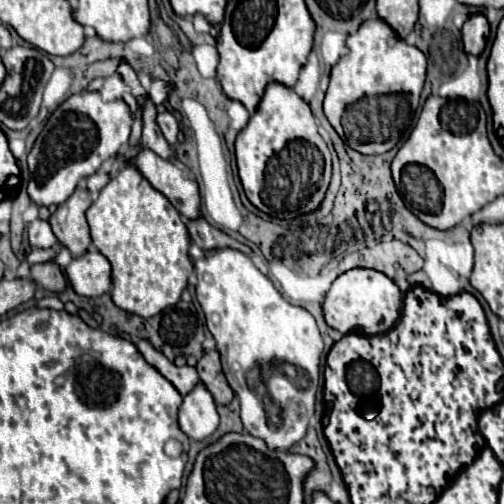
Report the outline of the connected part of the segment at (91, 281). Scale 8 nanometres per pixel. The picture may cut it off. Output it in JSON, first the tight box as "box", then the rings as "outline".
{"box":[66,248,112,296],"outline":[[[90,248],[84,256],[70,262],[66,268],[66,276],[80,296],[102,296],[112,288],[112,270],[106,256],[102,256],[96,248]]]}

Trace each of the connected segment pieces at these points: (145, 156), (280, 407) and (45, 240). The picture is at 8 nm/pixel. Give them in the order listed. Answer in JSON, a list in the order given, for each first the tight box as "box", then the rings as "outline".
[{"box":[132,148,200,220],"outline":[[[144,148],[132,162],[142,176],[158,190],[162,192],[174,208],[186,218],[194,220],[200,216],[200,196],[198,196],[198,184],[194,180],[188,180],[176,164],[160,158],[152,150]]]},{"box":[194,248,324,450],"outline":[[[224,248],[208,252],[206,258],[194,262],[194,266],[198,272],[196,298],[206,314],[206,326],[216,340],[228,382],[240,400],[244,428],[274,450],[290,450],[306,436],[318,392],[318,364],[324,342],[314,316],[308,310],[286,302],[254,262],[238,250]]]},{"box":[28,218,56,248],"outline":[[[36,218],[30,226],[28,226],[28,238],[32,246],[40,246],[40,248],[50,248],[56,242],[56,236],[50,228],[50,224],[46,220]]]}]

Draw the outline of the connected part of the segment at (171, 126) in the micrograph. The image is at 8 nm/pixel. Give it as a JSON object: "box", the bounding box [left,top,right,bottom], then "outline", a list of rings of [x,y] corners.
{"box":[156,112,178,144],"outline":[[[158,112],[156,114],[156,122],[164,134],[164,138],[174,144],[178,140],[178,120],[170,114],[170,112]]]}

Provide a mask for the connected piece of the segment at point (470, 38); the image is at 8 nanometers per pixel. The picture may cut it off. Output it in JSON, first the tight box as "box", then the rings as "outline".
{"box":[462,14,488,56],"outline":[[[472,14],[464,26],[462,26],[462,40],[464,40],[464,50],[468,54],[476,54],[480,56],[484,46],[486,46],[486,38],[488,38],[488,20],[484,14]]]}

